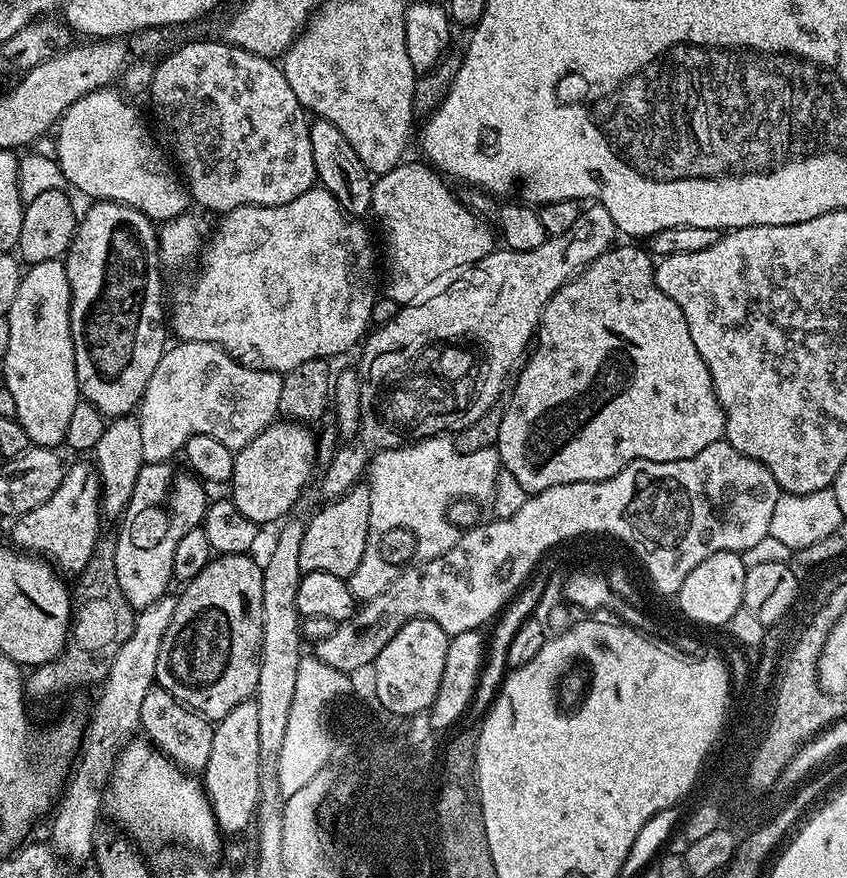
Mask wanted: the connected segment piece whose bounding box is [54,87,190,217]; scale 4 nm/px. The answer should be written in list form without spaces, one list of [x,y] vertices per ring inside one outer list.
[[[100,88],[64,111],[54,137],[57,144],[55,159],[64,170],[65,181],[69,185],[80,184],[84,192],[96,192],[96,200],[119,200],[141,210],[158,207],[161,196],[168,200],[167,215],[181,216],[190,204],[185,185],[178,182],[169,161],[160,160],[153,129],[144,128],[144,120],[136,113],[135,106],[127,104],[119,91],[112,91],[116,90]]]

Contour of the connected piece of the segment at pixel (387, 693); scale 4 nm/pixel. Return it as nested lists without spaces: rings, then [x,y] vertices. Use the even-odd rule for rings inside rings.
[[[407,620],[402,630],[382,646],[376,684],[380,684],[380,700],[384,700],[388,708],[396,708],[396,718],[406,718],[415,712],[427,713],[431,709],[442,682],[442,666],[446,666],[449,639],[438,622]]]

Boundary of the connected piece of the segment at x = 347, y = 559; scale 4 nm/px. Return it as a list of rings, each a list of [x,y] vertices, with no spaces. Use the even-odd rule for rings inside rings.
[[[361,482],[337,500],[327,501],[309,519],[302,536],[302,550],[298,550],[301,573],[321,572],[347,577],[358,570],[362,554],[370,542],[370,490]]]

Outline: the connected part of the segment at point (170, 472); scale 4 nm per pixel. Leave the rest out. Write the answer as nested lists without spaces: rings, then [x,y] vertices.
[[[172,462],[145,463],[138,474],[128,510],[118,524],[115,569],[125,598],[136,610],[158,602],[169,591],[178,538],[201,527],[210,503],[210,496],[204,493],[205,485],[187,471],[179,472],[174,465]]]

